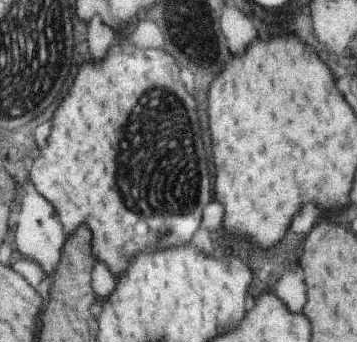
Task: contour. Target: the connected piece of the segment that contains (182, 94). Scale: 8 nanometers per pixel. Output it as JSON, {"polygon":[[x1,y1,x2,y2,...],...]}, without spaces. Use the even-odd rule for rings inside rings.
{"polygon":[[113,47,103,63,91,63,79,69,53,123,55,131,51,129,47,147,34,160,30,179,49,203,53,201,61,223,67,221,67,235,79,223,87,223,95,231,96,261,105,263,113,275,121,275,141,251,155,251,155,247,163,251,191,241,199,229,203,209,211,201,211,173,203,149,197,103,185,91,171,55,161,49,129,53,127,49],[61,147,65,147,67,159,71,159,67,163,69,169,61,169]]}

